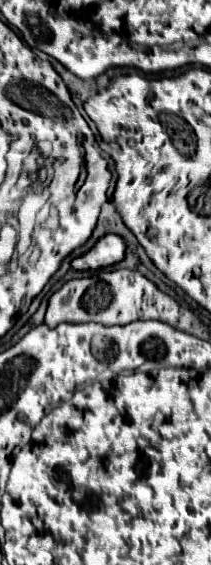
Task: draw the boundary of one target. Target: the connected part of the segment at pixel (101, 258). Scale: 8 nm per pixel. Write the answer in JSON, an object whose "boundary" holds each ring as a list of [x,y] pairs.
{"boundary":[[[105,234],[97,240],[97,244],[89,252],[75,258],[71,266],[75,270],[95,270],[103,266],[113,266],[123,258],[123,254],[125,254],[123,238],[117,234]]]}

